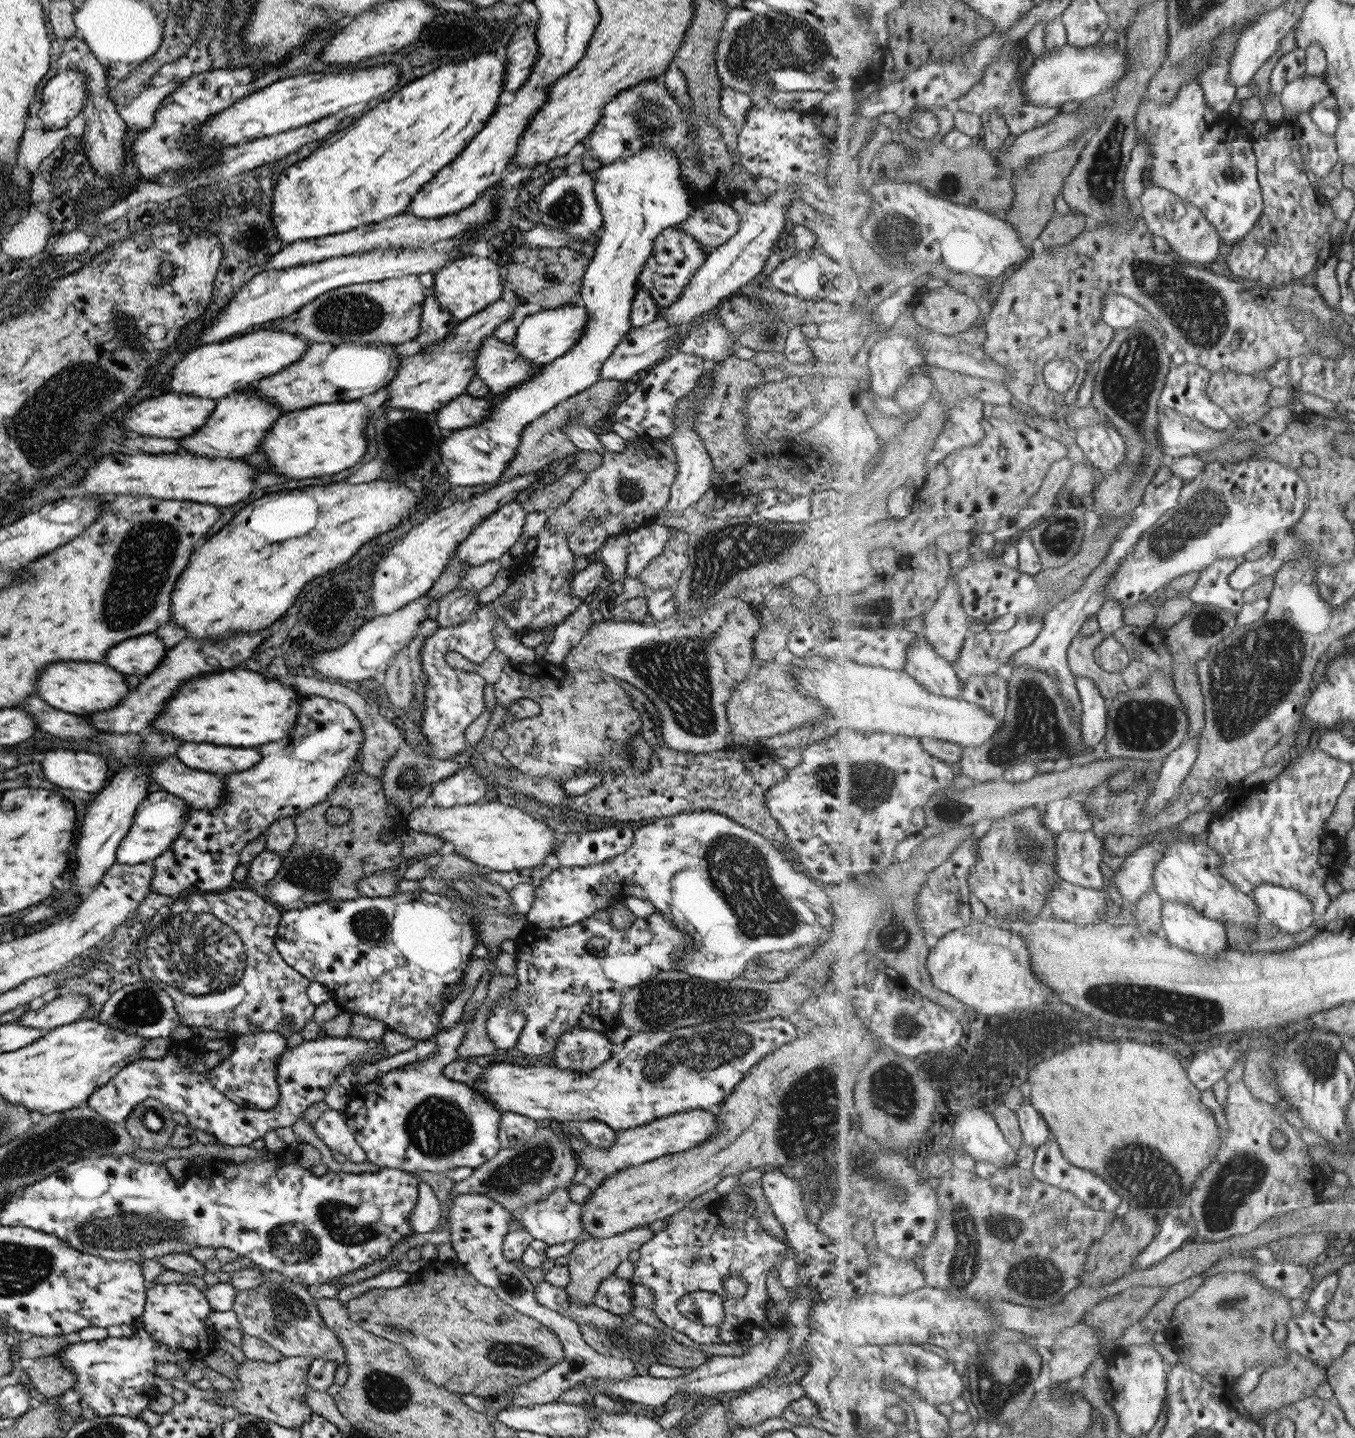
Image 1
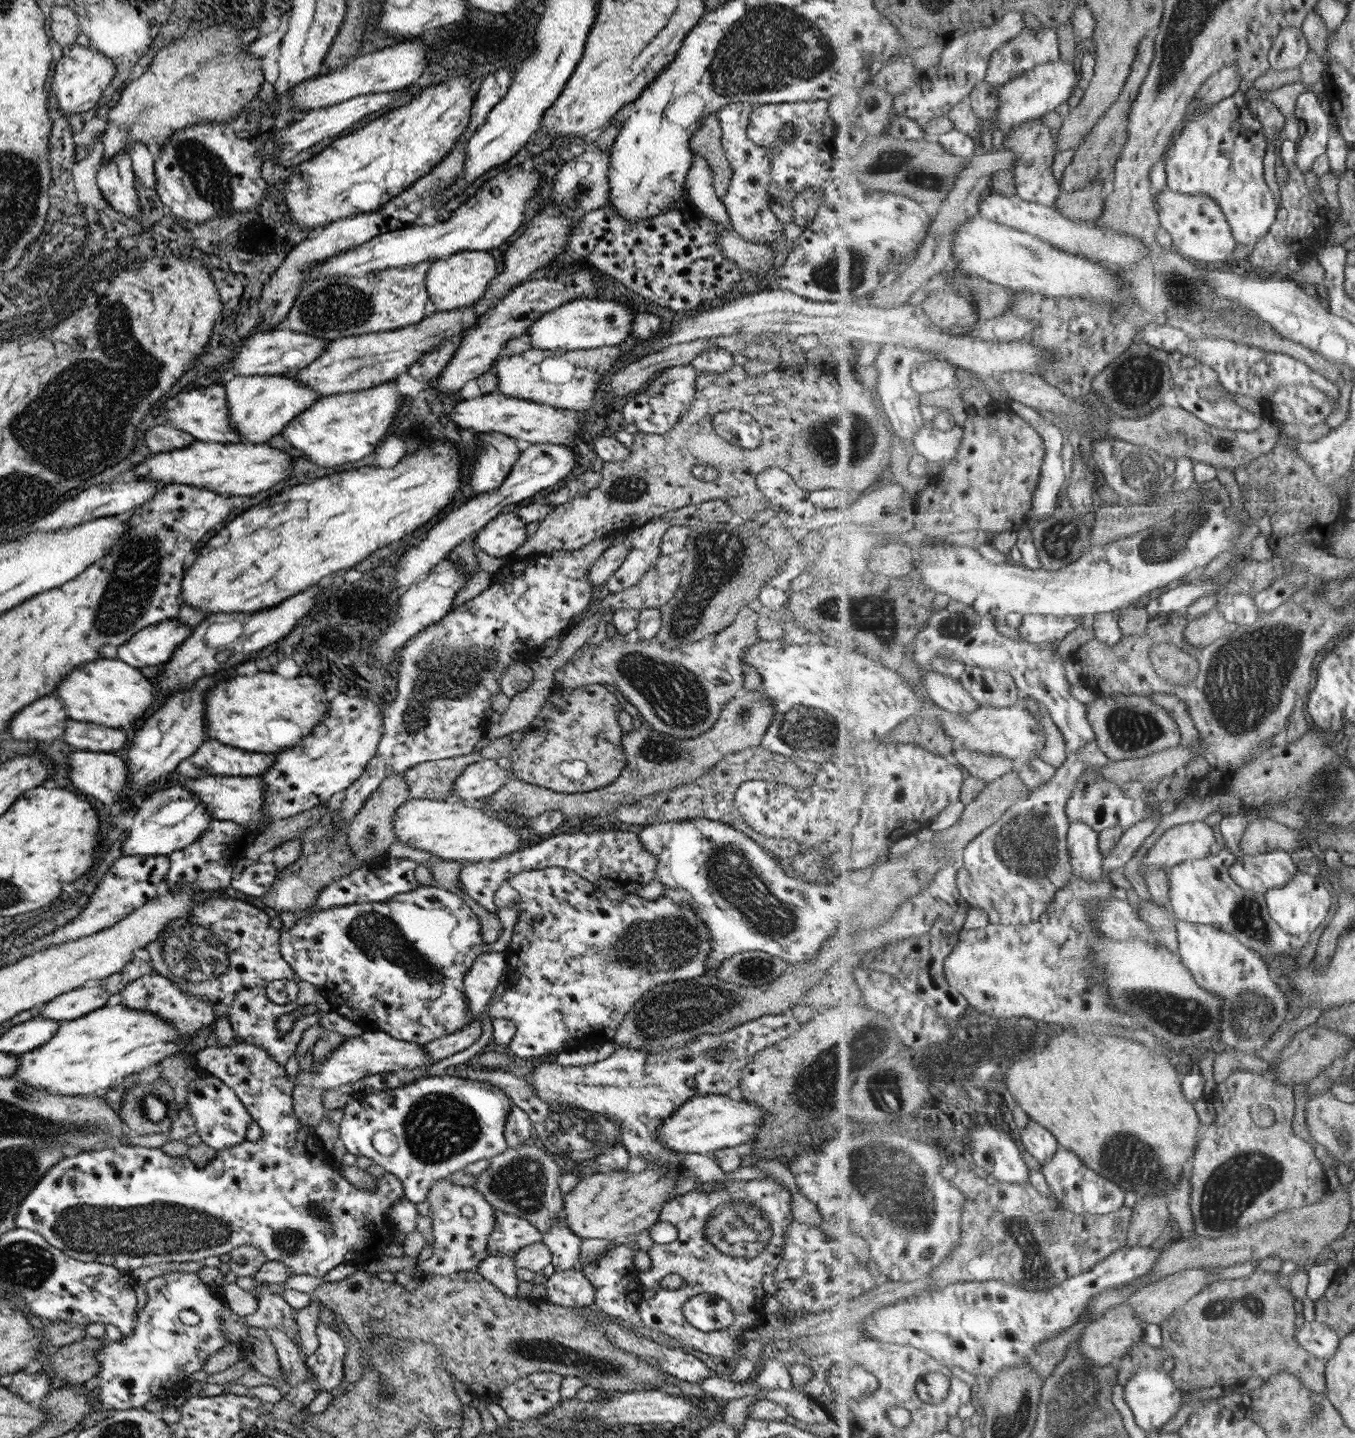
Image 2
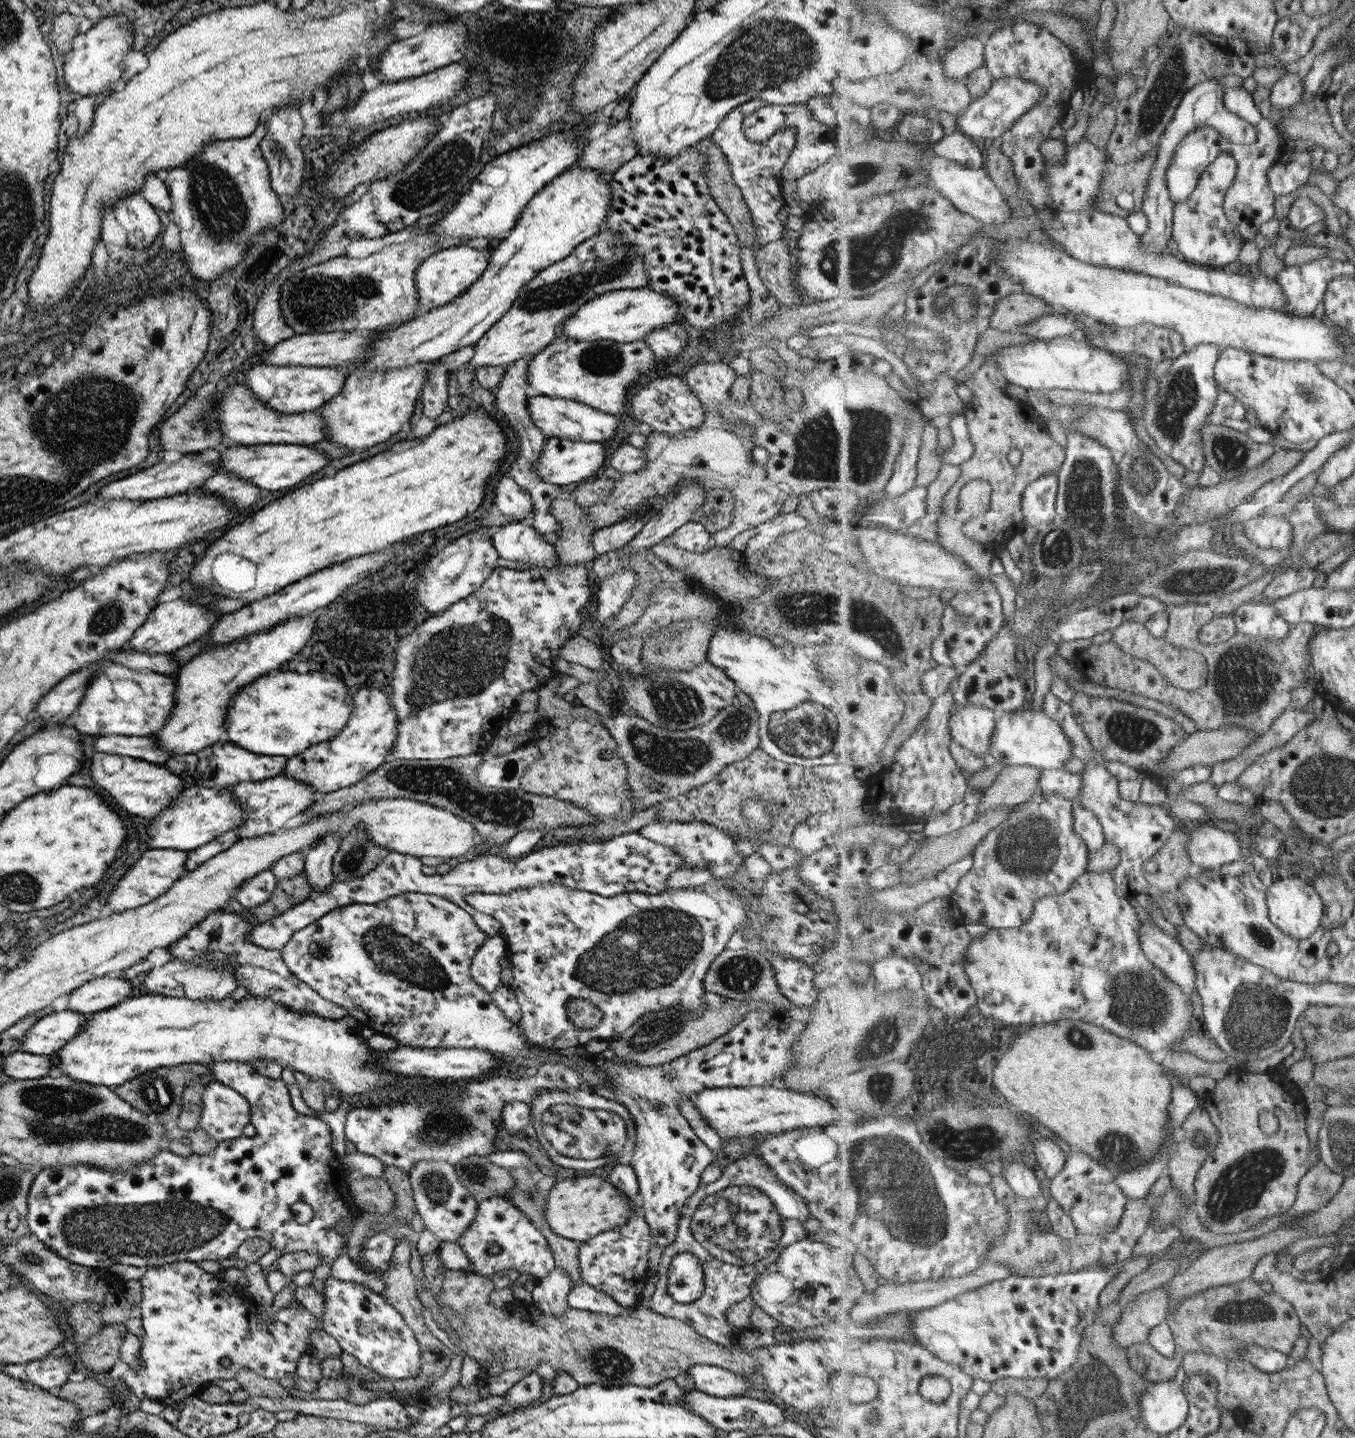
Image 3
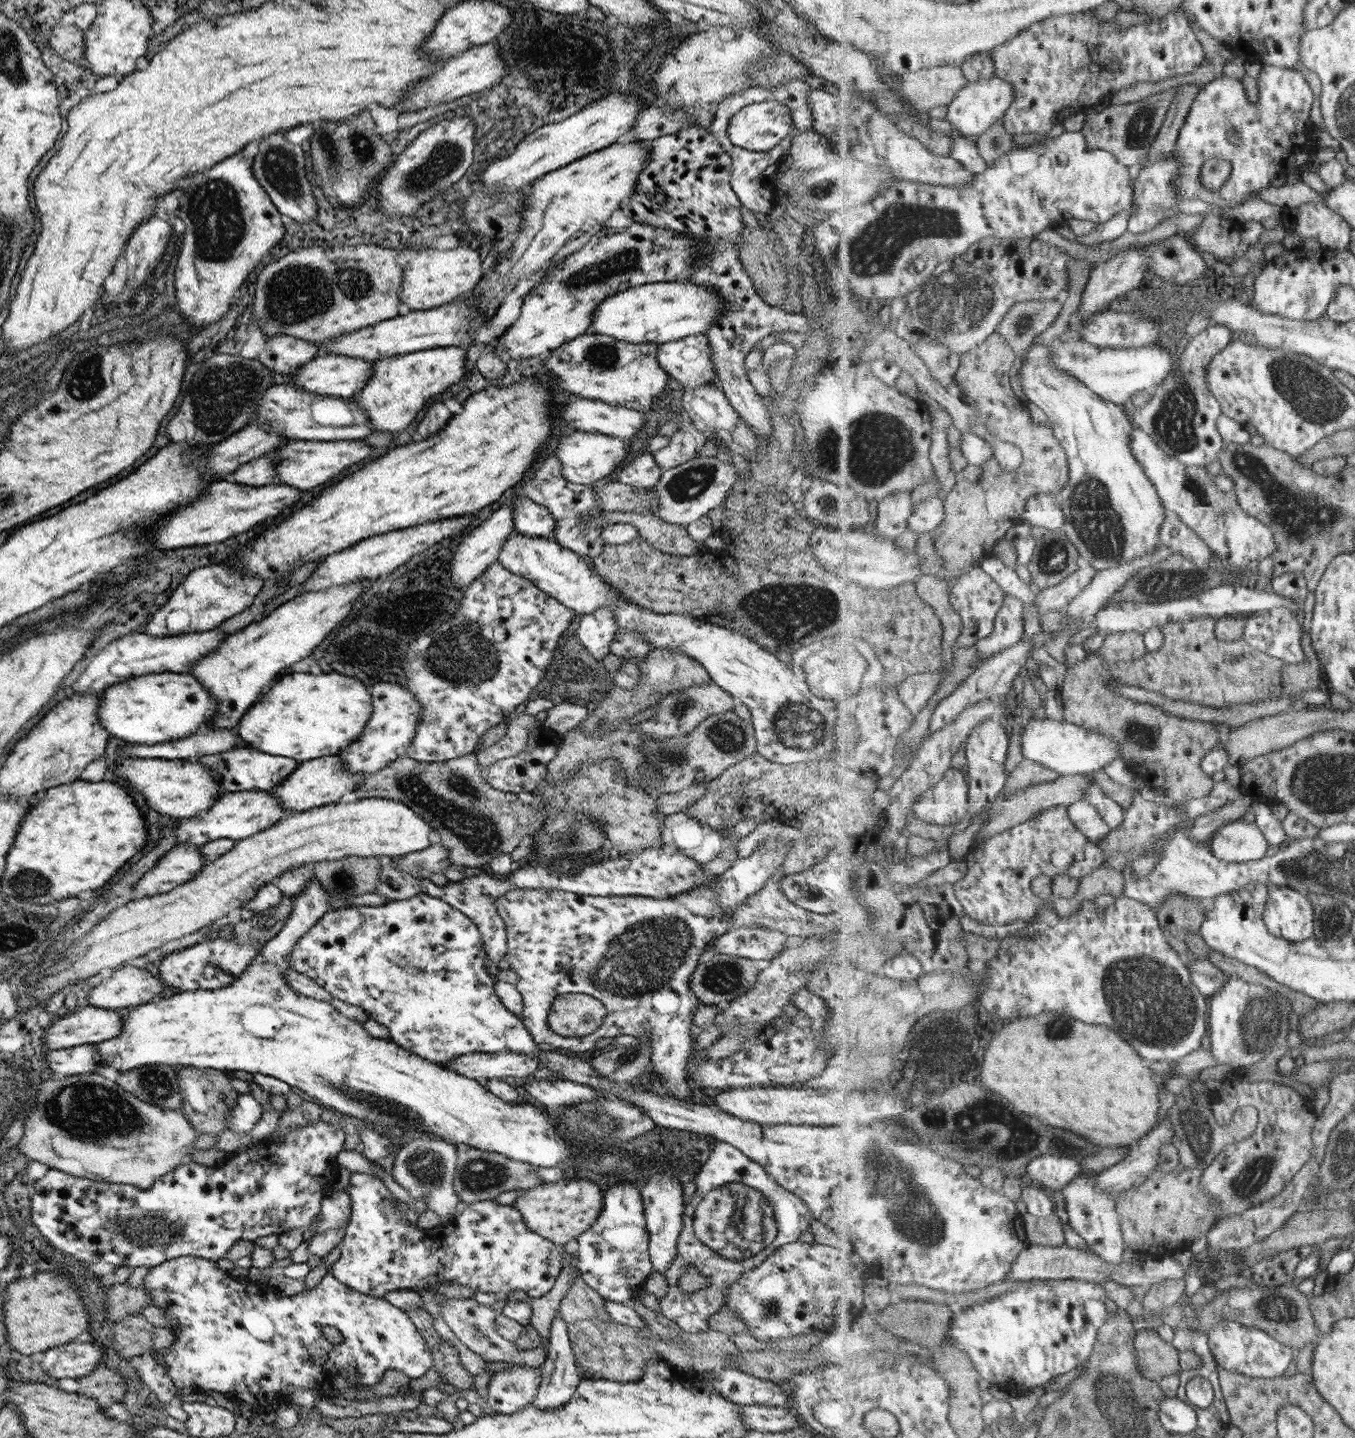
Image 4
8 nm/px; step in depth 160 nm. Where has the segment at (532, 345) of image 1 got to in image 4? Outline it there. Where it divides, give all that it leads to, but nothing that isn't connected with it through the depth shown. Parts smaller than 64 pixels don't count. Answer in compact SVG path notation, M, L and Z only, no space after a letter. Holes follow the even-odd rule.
M687 280L647 283L627 288L603 299L592 316L591 331L612 336L626 343L663 344L670 340L681 340L692 334L703 335L707 327L724 312L724 296L711 287Z

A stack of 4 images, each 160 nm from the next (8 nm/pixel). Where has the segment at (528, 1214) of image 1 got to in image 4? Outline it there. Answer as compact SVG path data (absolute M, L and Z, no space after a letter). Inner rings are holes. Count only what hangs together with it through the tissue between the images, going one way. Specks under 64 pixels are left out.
M556 1312L556 1317L553 1319L549 1329L549 1338L547 1338L549 1348L547 1348L546 1358L540 1366L539 1387L537 1387L536 1395L531 1403L535 1409L549 1411L549 1409L561 1407L561 1405L569 1401L577 1385L579 1385L580 1379L578 1370L575 1367L574 1356L570 1349L568 1329L569 1327L565 1325L558 1312Z

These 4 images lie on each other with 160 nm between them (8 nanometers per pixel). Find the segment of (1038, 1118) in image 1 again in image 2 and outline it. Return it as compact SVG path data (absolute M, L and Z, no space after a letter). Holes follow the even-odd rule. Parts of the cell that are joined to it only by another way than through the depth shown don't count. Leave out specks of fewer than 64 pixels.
M1030 1119L1027 1126L1018 1135L1021 1147L1039 1163L1047 1162L1059 1149L1058 1140L1050 1129Z

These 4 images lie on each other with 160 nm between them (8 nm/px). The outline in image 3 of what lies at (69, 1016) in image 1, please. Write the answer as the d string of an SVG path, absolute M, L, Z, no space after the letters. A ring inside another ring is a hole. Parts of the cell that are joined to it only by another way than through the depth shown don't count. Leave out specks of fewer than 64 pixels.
M121 975L86 980L85 984L71 992L67 1009L87 1016L111 1008L139 992L137 981L125 980Z

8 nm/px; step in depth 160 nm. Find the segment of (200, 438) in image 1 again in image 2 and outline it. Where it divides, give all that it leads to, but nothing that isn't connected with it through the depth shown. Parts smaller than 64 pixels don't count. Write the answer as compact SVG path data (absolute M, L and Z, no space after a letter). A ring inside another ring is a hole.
M229 376L223 388L227 402L227 416L238 432L237 444L263 444L282 432L295 416L304 412L318 400L317 392L295 382L288 376Z

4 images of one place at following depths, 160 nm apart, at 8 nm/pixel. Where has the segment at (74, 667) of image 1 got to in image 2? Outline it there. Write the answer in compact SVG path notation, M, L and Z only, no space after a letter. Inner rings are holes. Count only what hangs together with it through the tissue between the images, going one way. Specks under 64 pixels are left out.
M97 659L77 666L64 676L54 687L66 716L75 722L101 724L107 728L124 730L133 726L145 712L152 712L154 702L154 682L131 668L122 660Z

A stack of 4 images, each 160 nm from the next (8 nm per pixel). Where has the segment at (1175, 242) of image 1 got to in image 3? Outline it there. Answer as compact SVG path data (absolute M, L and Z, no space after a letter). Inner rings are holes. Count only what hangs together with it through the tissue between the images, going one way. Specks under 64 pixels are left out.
M1223 151L1206 168L1198 182L1198 188L1190 198L1175 203L1172 236L1185 260L1208 268L1221 268L1237 262L1246 241L1237 226L1228 219L1223 208L1227 191L1235 181L1237 171L1237 159L1229 151Z

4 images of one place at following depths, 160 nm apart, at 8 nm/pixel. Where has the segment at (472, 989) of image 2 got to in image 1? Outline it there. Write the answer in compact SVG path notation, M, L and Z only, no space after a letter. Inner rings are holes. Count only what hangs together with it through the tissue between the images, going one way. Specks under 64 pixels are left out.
M463 1014L463 1018L453 1027L436 1033L433 1036L436 1042L436 1052L432 1056L391 1069L367 1084L354 1084L350 1088L351 1101L368 1104L367 1112L373 1112L373 1116L369 1116L369 1122L371 1124L386 1124L385 1140L371 1140L369 1138L369 1124L346 1124L349 1126L355 1142L366 1154L368 1162L406 1173L445 1173L446 1170L461 1168L461 1166L477 1168L497 1155L497 1152L501 1149L497 1130L502 1115L498 1106L488 1101L481 1093L474 1091L469 1085L449 1080L441 1074L443 1065L459 1059L456 1048L460 1045L463 1035L470 1028L471 1022L471 1016Z

